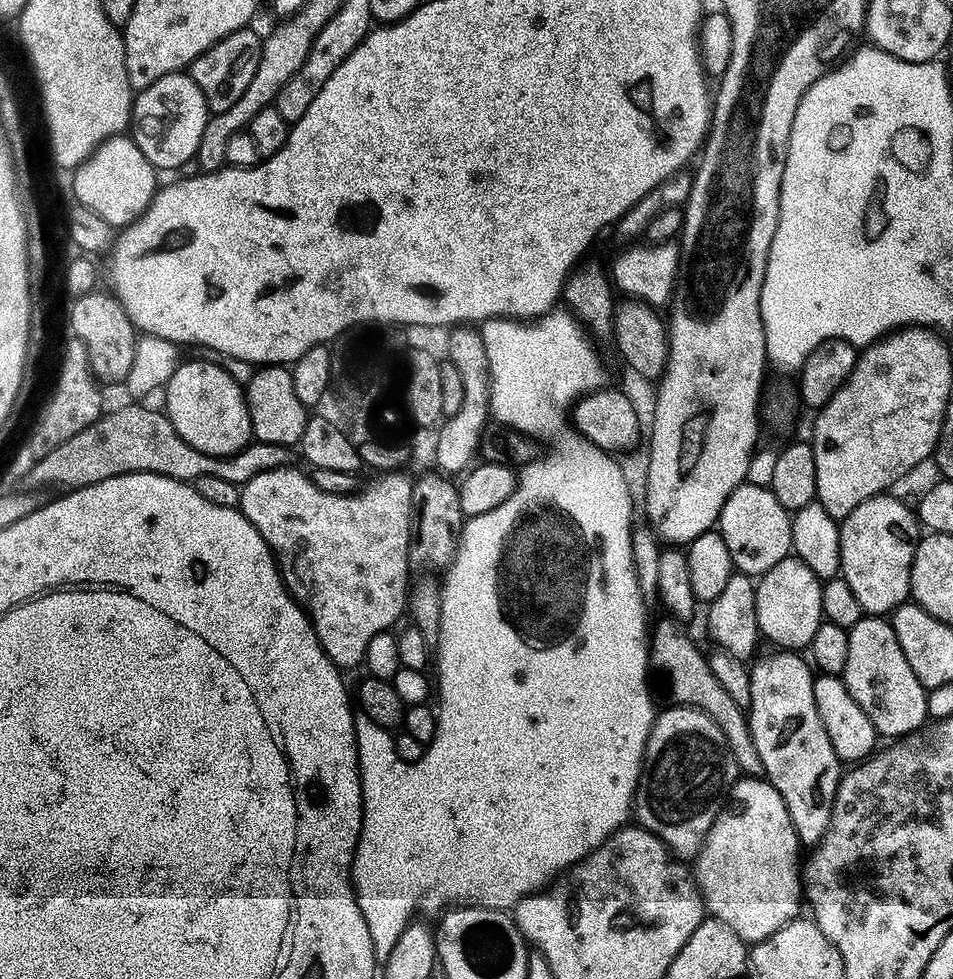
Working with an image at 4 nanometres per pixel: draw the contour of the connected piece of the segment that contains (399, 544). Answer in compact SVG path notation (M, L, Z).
M285 466L282 468L275 468L274 470L266 470L266 474L258 474L258 478L250 478L250 482L246 482L240 488L240 503L238 505L239 511L244 513L244 516L253 526L258 530L258 534L267 542L269 548L272 550L273 556L276 558L276 566L280 570L280 578L284 581L284 587L288 589L288 595L292 597L293 600L296 601L297 604L300 605L301 608L304 609L309 620L312 621L312 629L316 631L316 636L320 639L320 644L324 648L324 653L330 657L333 664L336 665L337 668L341 670L347 670L351 664L360 664L363 661L364 655L366 654L366 650L370 646L370 638L374 638L378 634L382 634L383 632L389 631L393 626L392 623L395 622L396 619L399 618L400 615L405 615L406 605L410 600L410 580L408 584L408 572L410 573L410 545L414 539L414 509L412 507L412 485L414 483L413 477L410 475L407 476L407 471L404 470L393 470L390 472L380 472L379 474L373 475L376 476L372 481L369 482L368 485L365 486L364 492L357 491L355 494L339 496L338 494L332 493L323 493L322 490L318 490L318 487L314 486L311 478L308 474L303 472L300 473L296 466Z

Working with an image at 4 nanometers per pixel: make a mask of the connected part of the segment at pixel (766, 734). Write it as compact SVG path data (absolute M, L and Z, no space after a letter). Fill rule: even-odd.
M795 651L773 652L773 656L762 657L750 668L750 707L746 712L748 729L764 767L763 775L784 800L801 841L805 845L816 846L826 834L826 830L832 826L832 804L836 800L836 791L840 785L842 762L830 742L830 734L826 734L826 726L814 702L814 672L809 661Z

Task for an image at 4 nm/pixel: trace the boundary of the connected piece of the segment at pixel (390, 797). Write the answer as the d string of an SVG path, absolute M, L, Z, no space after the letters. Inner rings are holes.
M553 310L546 313L544 316L539 317L531 322L523 320L513 320L511 318L497 318L494 320L483 321L482 335L484 337L484 345L486 346L486 358L490 358L490 374L492 375L492 411L491 415L505 429L524 433L527 437L535 438L537 441L542 442L545 440L548 443L548 453L537 455L528 463L525 463L516 476L516 487L504 502L498 506L494 506L494 510L490 510L481 516L470 516L465 519L464 529L460 532L460 543L456 546L456 556L452 559L451 564L446 569L448 577L442 580L442 587L440 589L440 601L442 602L442 610L440 611L440 626L437 631L439 642L436 645L438 651L438 690L440 692L440 708L438 707L438 719L436 721L436 736L431 744L425 747L422 758L413 764L407 764L397 757L395 754L390 754L390 736L389 733L381 726L375 724L374 721L367 718L360 718L356 721L356 753L358 754L358 762L360 763L360 793L364 799L364 809L362 810L362 818L360 819L360 841L356 843L356 857L352 860L352 882L356 890L356 901L358 902L362 914L366 918L366 926L370 930L370 938L374 942L374 950L377 957L385 958L390 954L394 948L394 944L398 942L399 935L402 934L405 927L413 922L414 917L417 915L415 912L436 912L439 908L447 909L449 906L455 905L457 902L479 902L488 908L511 909L516 903L520 901L523 896L530 896L533 892L541 891L545 886L551 885L556 875L559 874L563 868L568 868L579 865L585 856L589 856L595 848L599 848L608 837L613 836L617 830L625 827L629 823L630 813L634 808L634 797L636 795L636 783L640 780L640 769L644 763L644 747L648 745L648 735L652 732L652 721L654 719L654 711L652 712L652 696L648 693L648 684L644 679L647 678L648 672L650 673L650 620L644 617L646 607L644 604L643 596L639 590L638 578L636 577L634 558L632 557L631 540L634 535L632 529L632 496L627 492L628 480L624 477L624 472L615 464L615 459L608 458L604 464L604 476L608 480L595 480L594 477L588 476L595 470L596 464L590 457L584 456L577 464L564 464L564 459L571 454L571 444L581 443L582 437L575 427L570 423L569 417L566 413L575 405L576 401L581 396L595 392L605 387L606 380L604 380L604 364L600 361L598 353L592 349L593 337L586 331L584 324L577 319L571 311ZM531 476L536 476L532 480L532 493L529 494L528 500L524 500L521 504L516 504L528 492L528 479Z

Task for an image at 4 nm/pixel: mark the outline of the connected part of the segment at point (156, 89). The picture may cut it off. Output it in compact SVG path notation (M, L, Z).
M171 72L135 95L130 132L152 167L168 170L195 157L209 115L204 94L189 73Z

